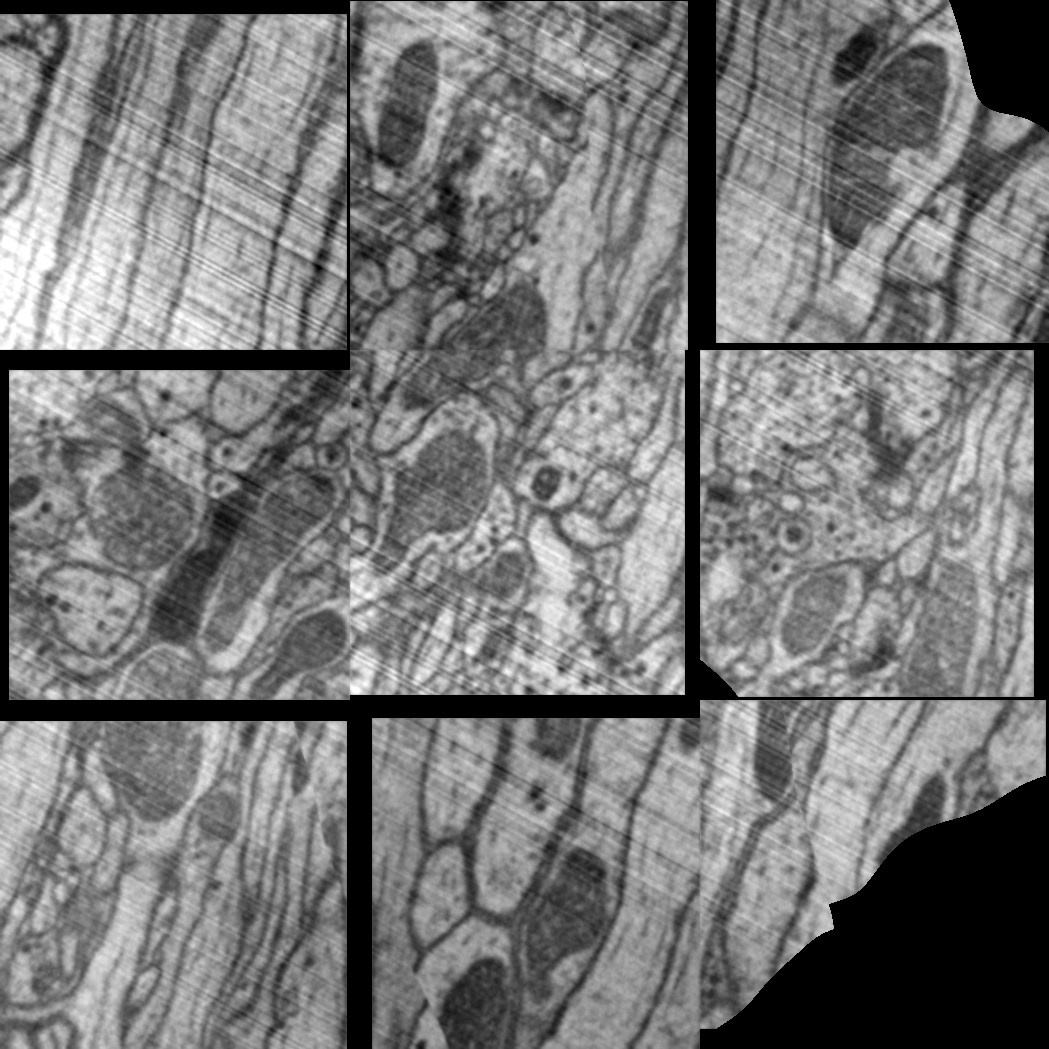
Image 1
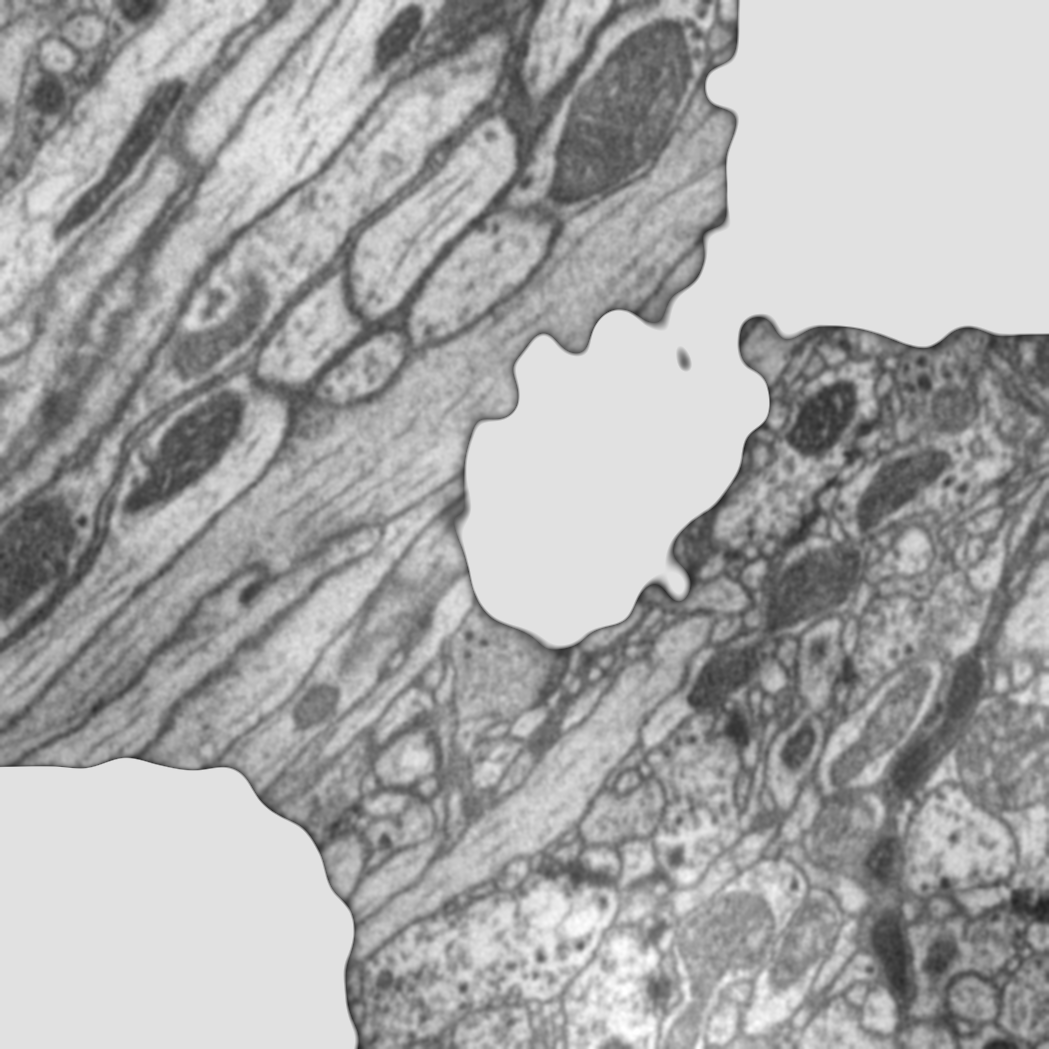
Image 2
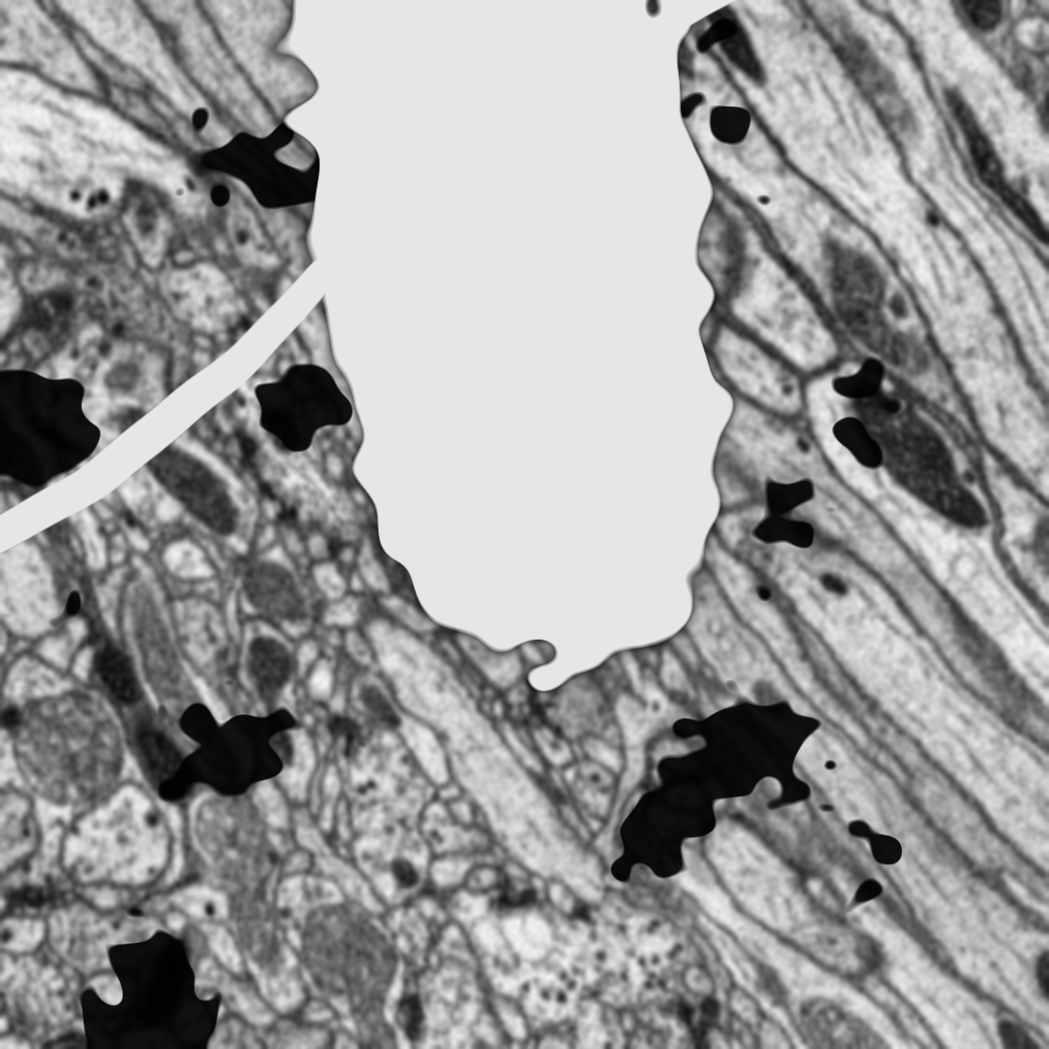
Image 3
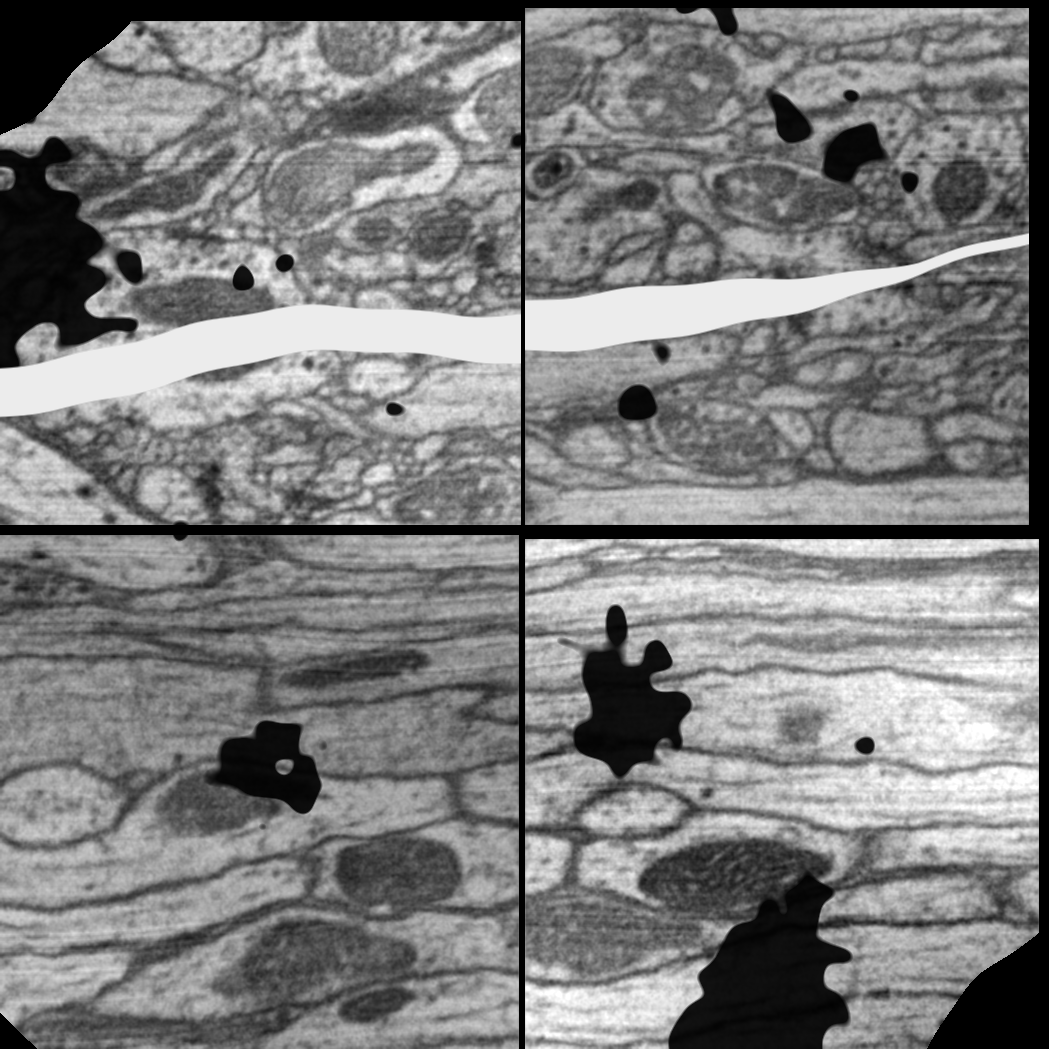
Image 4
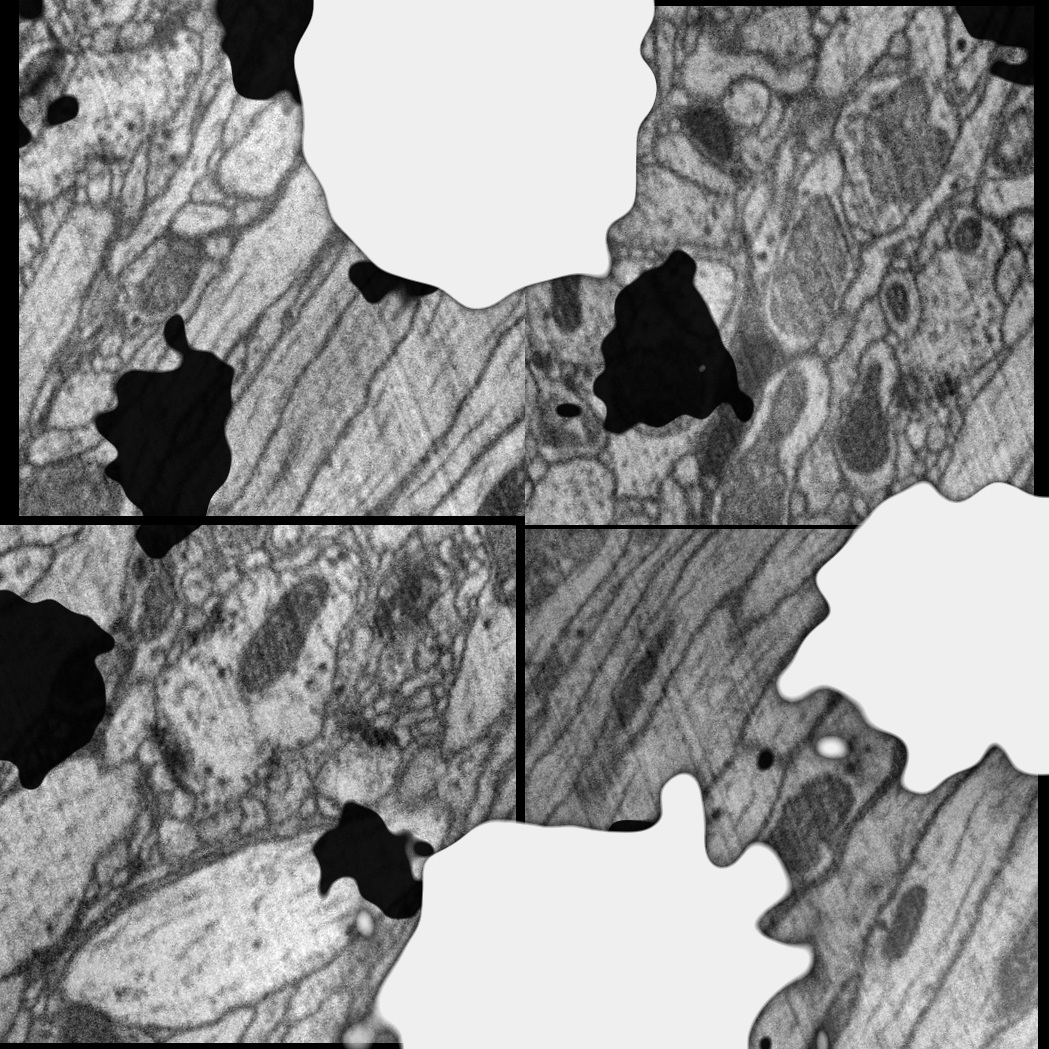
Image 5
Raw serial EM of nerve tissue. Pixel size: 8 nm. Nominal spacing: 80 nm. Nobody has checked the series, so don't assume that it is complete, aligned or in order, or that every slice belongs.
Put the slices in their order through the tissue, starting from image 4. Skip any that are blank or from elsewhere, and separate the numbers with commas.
4, 5, 1, 3, 2

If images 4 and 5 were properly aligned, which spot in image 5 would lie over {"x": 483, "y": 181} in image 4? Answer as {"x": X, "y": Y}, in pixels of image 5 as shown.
{"x": 846, "y": 370}

